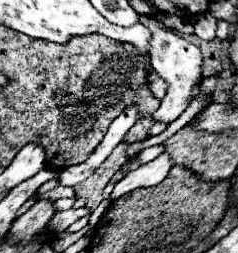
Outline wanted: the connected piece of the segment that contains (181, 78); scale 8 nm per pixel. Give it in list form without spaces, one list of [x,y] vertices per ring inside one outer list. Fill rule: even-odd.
[[[141,16],[139,18],[141,22],[145,22],[151,30],[151,64],[153,64],[153,70],[167,82],[167,94],[163,96],[157,112],[153,114],[153,118],[157,122],[171,122],[175,120],[185,108],[187,108],[187,98],[191,94],[191,88],[197,80],[201,80],[201,50],[193,44],[189,44],[185,38],[177,36],[175,32],[171,32],[169,28],[157,24],[155,20],[147,18],[147,16]]]

